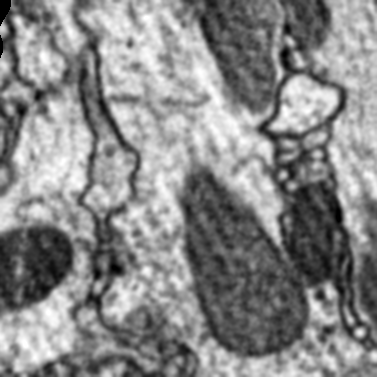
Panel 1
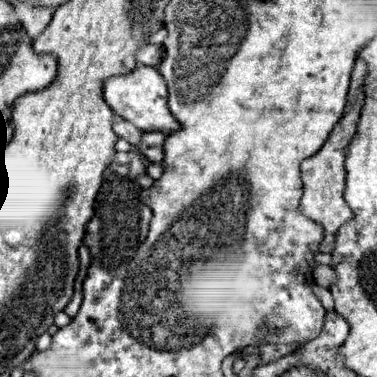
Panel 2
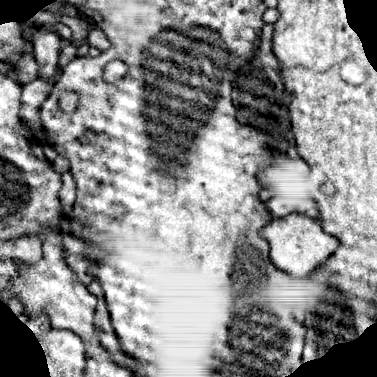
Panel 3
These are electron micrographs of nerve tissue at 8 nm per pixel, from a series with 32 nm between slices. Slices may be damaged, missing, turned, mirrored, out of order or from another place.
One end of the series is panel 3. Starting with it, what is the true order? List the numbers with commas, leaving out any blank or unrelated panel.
3, 1, 2

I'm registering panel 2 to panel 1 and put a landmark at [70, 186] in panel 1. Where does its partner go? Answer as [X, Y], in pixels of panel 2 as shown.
[365, 202]

